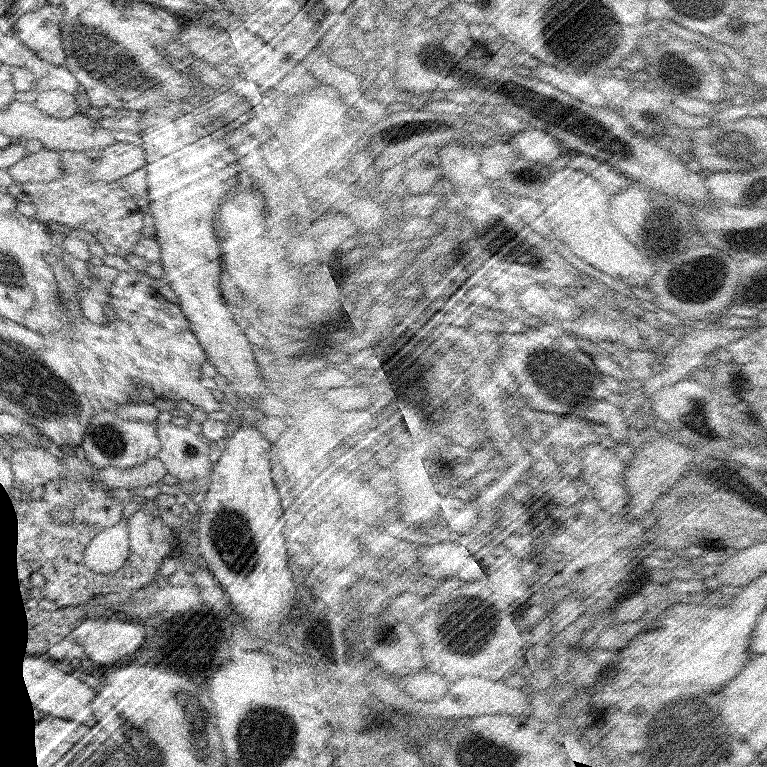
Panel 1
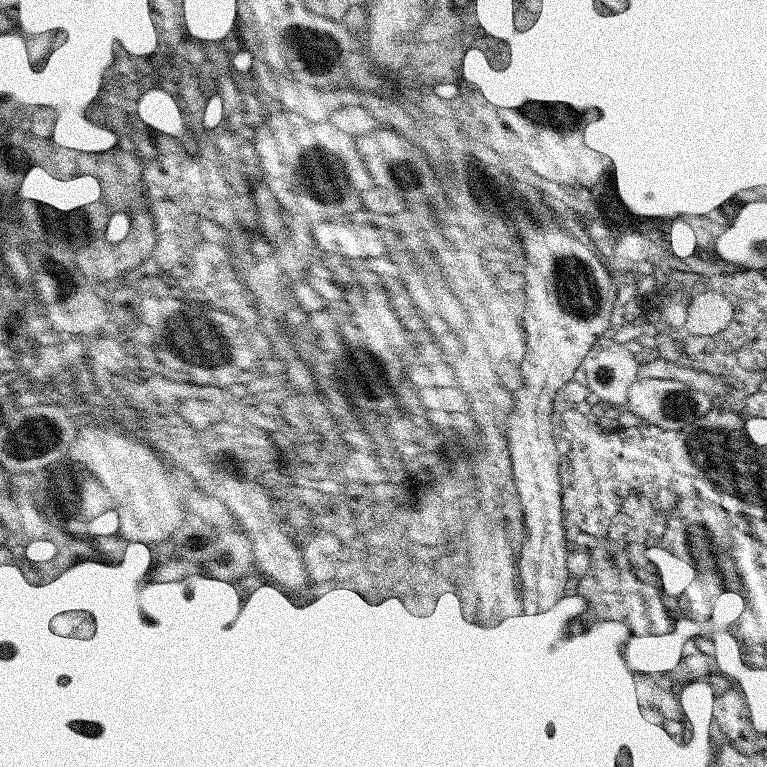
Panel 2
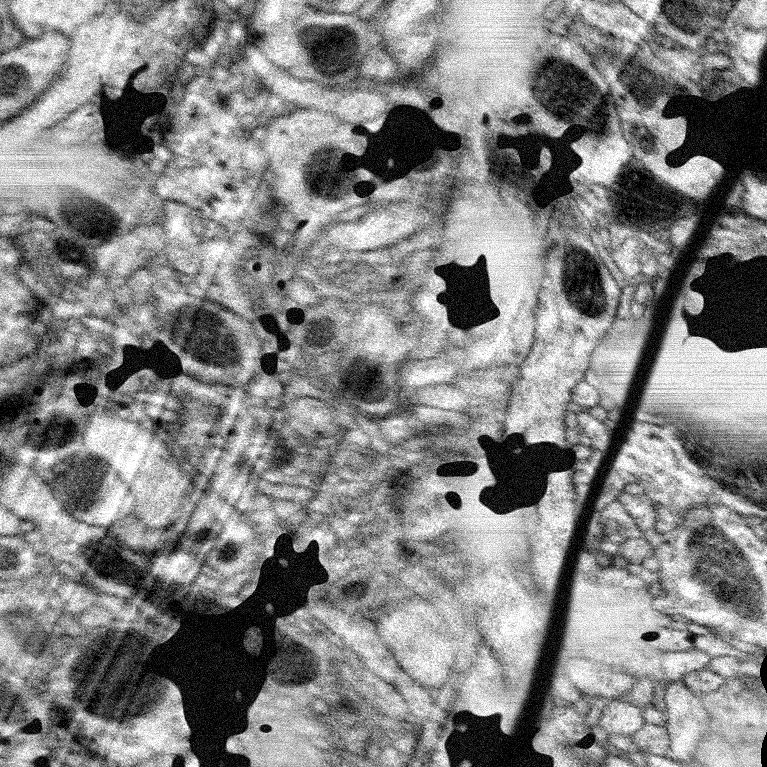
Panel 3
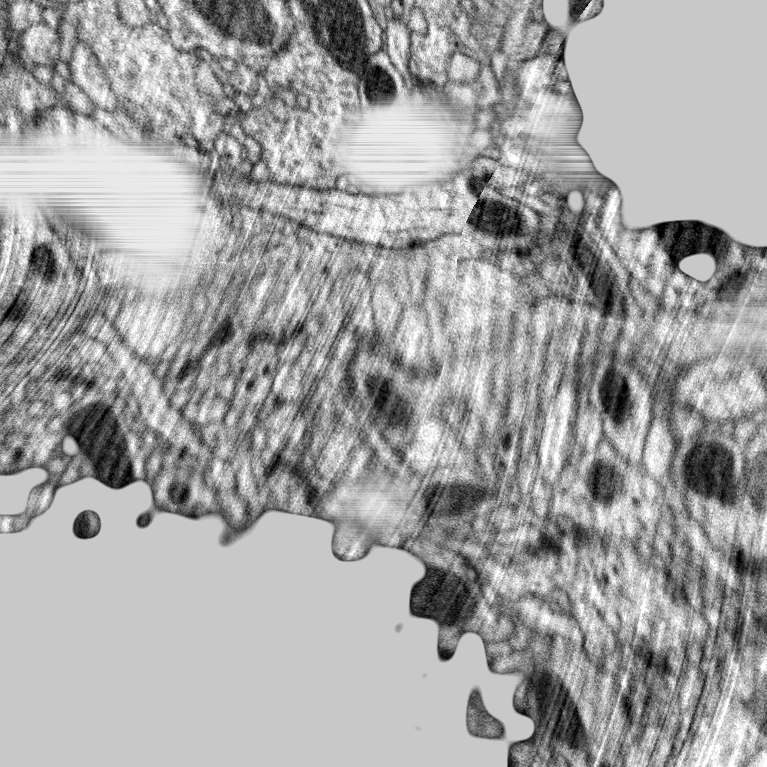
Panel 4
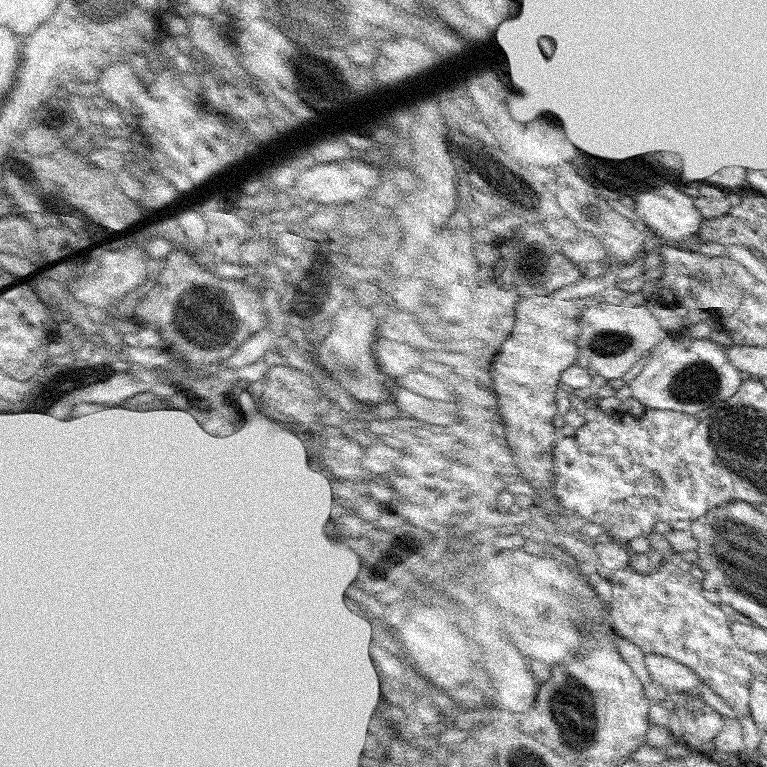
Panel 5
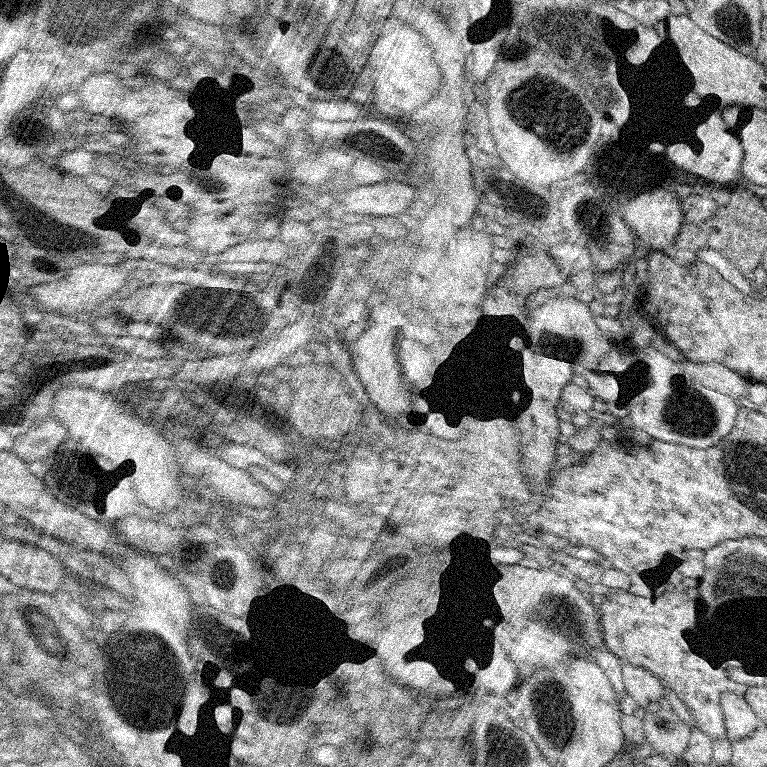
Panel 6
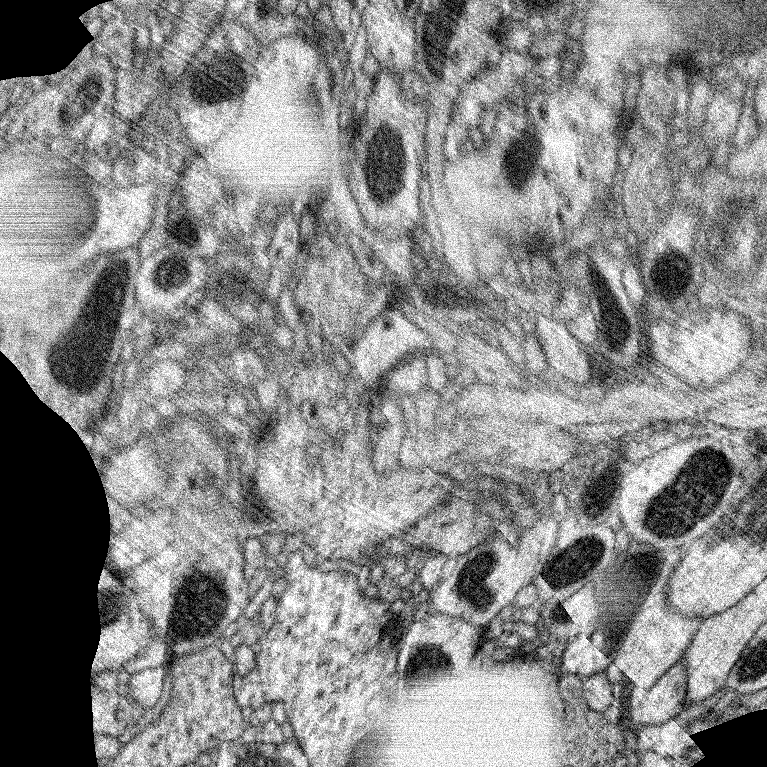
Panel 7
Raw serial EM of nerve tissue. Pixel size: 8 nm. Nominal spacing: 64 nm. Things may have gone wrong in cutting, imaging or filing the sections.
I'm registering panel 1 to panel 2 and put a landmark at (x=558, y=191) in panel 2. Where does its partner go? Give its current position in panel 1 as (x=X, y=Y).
(x=254, y=641)

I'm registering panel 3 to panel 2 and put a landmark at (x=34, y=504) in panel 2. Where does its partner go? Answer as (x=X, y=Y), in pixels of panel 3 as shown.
(x=53, y=494)

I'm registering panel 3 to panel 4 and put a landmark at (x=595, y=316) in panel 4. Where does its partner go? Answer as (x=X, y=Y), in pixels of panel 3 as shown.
(x=488, y=179)

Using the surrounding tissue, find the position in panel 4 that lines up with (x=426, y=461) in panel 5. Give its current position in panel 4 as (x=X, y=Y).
(x=302, y=303)

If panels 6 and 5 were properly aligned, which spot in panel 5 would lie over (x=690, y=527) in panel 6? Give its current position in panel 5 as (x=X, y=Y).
(x=678, y=495)

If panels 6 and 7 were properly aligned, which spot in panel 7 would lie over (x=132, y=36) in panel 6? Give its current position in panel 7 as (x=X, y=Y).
(x=683, y=56)

